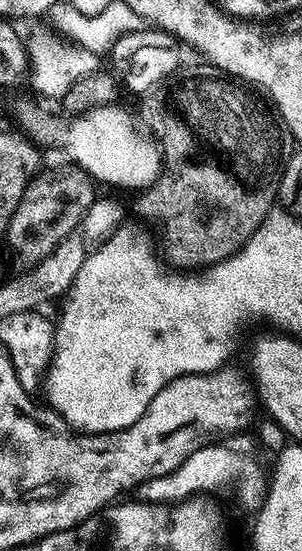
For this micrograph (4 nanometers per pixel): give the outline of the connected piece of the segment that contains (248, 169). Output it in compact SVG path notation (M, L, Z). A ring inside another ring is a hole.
M176 76L147 109L149 129L162 150L164 169L151 188L138 194L139 202L135 209L141 216L163 225L163 237L167 240L163 249L167 252L166 260L172 266L183 271L199 271L239 252L261 227L267 212L276 208L275 196L279 193L279 180L283 177L285 133L276 114L272 110L271 114L250 93L250 88L218 76L183 76Z

